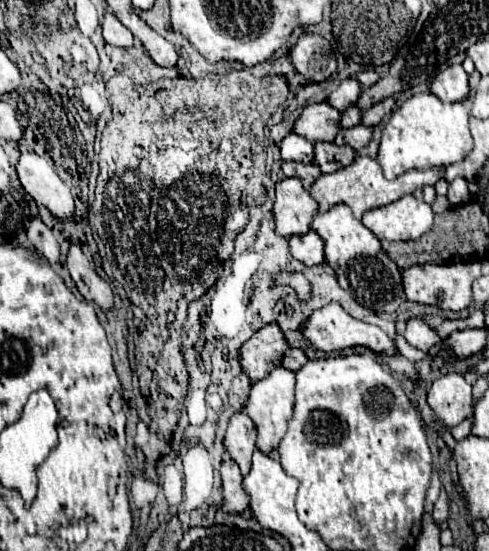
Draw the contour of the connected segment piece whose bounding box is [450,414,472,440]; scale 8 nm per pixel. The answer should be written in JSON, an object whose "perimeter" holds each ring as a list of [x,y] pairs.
{"perimeter":[[[470,414],[462,424],[454,426],[454,428],[450,430],[450,434],[454,436],[454,440],[464,440],[464,438],[470,436],[470,428],[472,428],[472,414]]]}

